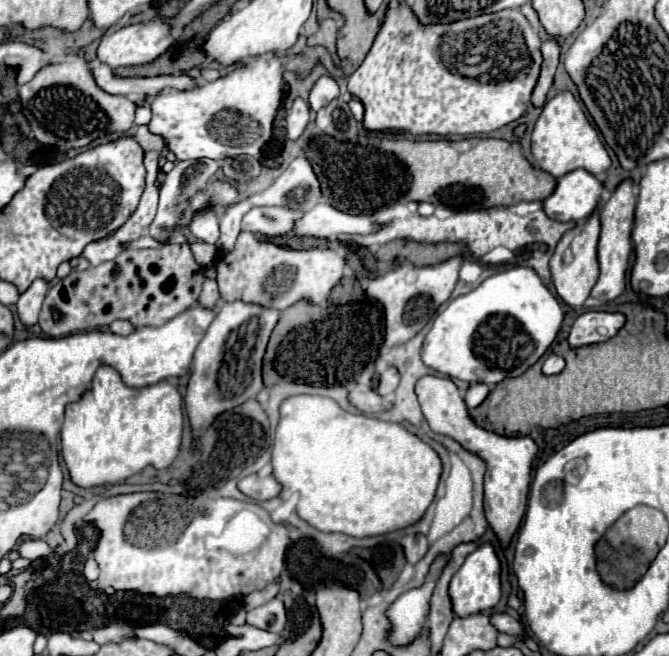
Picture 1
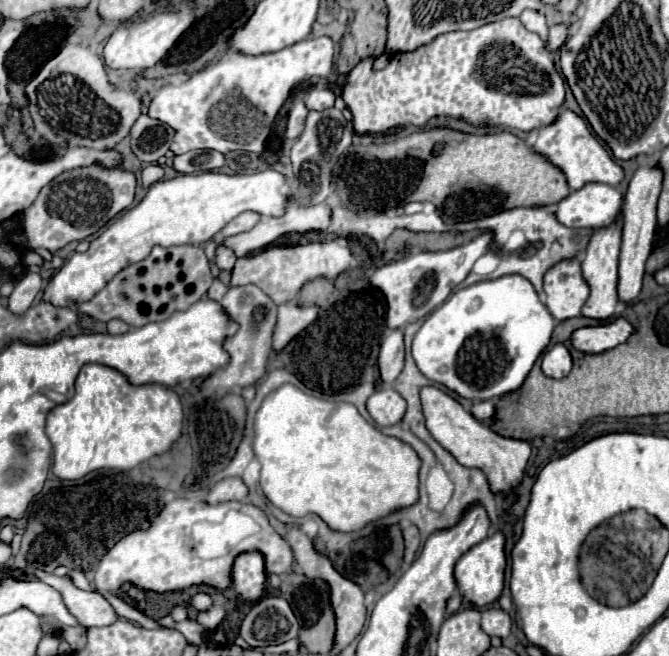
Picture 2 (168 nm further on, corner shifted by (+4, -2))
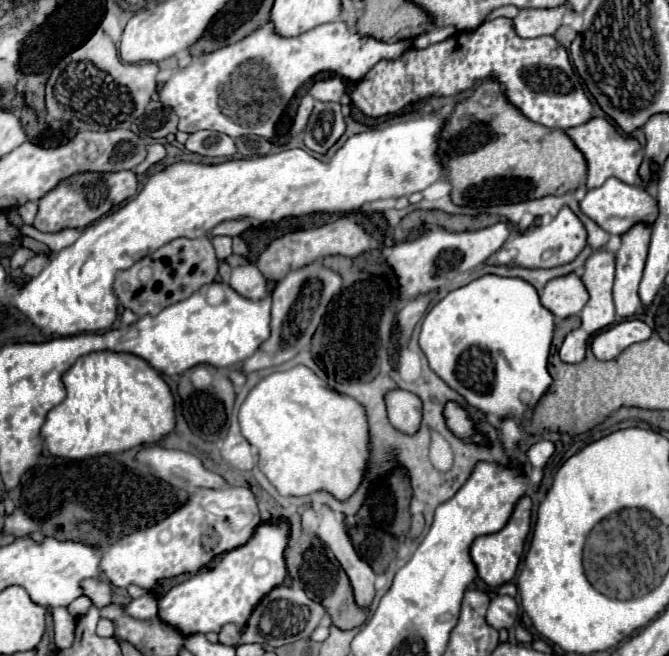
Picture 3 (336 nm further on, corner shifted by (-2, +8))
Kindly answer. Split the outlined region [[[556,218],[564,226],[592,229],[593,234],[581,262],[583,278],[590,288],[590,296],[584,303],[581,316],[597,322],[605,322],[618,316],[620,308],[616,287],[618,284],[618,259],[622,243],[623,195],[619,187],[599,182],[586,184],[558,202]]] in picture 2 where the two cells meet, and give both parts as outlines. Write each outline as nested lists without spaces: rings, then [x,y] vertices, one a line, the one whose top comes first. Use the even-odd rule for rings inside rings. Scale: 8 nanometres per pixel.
[[[599,182],[586,184],[558,202],[556,218],[564,226],[598,230],[617,220],[623,207],[619,187]]]
[[[618,215],[617,220],[607,226],[593,230],[587,249],[584,253],[584,260],[581,262],[583,278],[590,288],[590,296],[584,303],[581,316],[597,322],[605,322],[618,316],[616,306],[620,308],[616,287],[618,284],[618,259],[620,246],[622,243],[622,215]]]

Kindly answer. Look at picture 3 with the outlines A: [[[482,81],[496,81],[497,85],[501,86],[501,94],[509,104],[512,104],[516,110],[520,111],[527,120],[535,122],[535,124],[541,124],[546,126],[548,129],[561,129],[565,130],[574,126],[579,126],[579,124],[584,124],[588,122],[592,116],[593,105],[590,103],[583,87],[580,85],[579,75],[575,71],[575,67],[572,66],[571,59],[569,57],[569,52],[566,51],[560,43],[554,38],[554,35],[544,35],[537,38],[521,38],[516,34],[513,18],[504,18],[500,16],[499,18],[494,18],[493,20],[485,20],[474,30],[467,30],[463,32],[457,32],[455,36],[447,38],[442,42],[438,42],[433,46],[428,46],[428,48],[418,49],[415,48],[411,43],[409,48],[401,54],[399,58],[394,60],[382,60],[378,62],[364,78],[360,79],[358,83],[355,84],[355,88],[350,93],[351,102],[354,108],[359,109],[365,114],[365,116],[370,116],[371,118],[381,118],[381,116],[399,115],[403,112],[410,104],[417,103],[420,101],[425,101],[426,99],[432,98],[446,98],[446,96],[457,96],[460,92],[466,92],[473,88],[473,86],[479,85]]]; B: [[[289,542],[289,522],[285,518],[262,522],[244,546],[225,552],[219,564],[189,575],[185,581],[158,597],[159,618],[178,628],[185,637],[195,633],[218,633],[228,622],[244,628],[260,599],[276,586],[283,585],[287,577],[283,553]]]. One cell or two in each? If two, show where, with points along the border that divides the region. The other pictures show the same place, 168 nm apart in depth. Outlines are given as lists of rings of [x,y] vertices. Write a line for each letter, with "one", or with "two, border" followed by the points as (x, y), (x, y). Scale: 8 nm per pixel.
A: one
B: one

